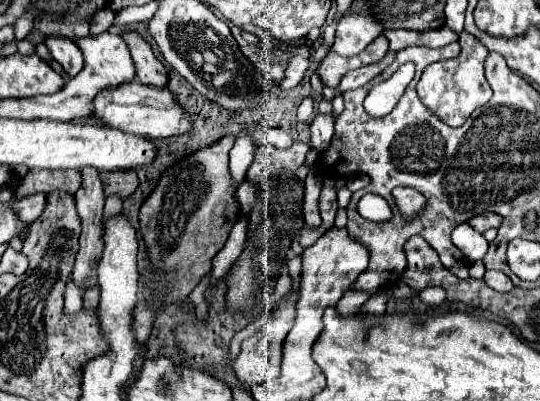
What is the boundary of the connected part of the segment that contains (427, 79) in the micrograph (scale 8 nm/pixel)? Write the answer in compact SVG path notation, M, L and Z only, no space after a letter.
M467 32L459 34L459 44L461 44L461 54L457 58L427 66L417 84L417 94L423 100L423 104L431 108L435 114L439 114L441 120L449 126L461 126L471 116L471 112L487 104L493 94L483 72L485 58L489 54L487 48L483 48L483 44L479 44L479 40L475 40Z

